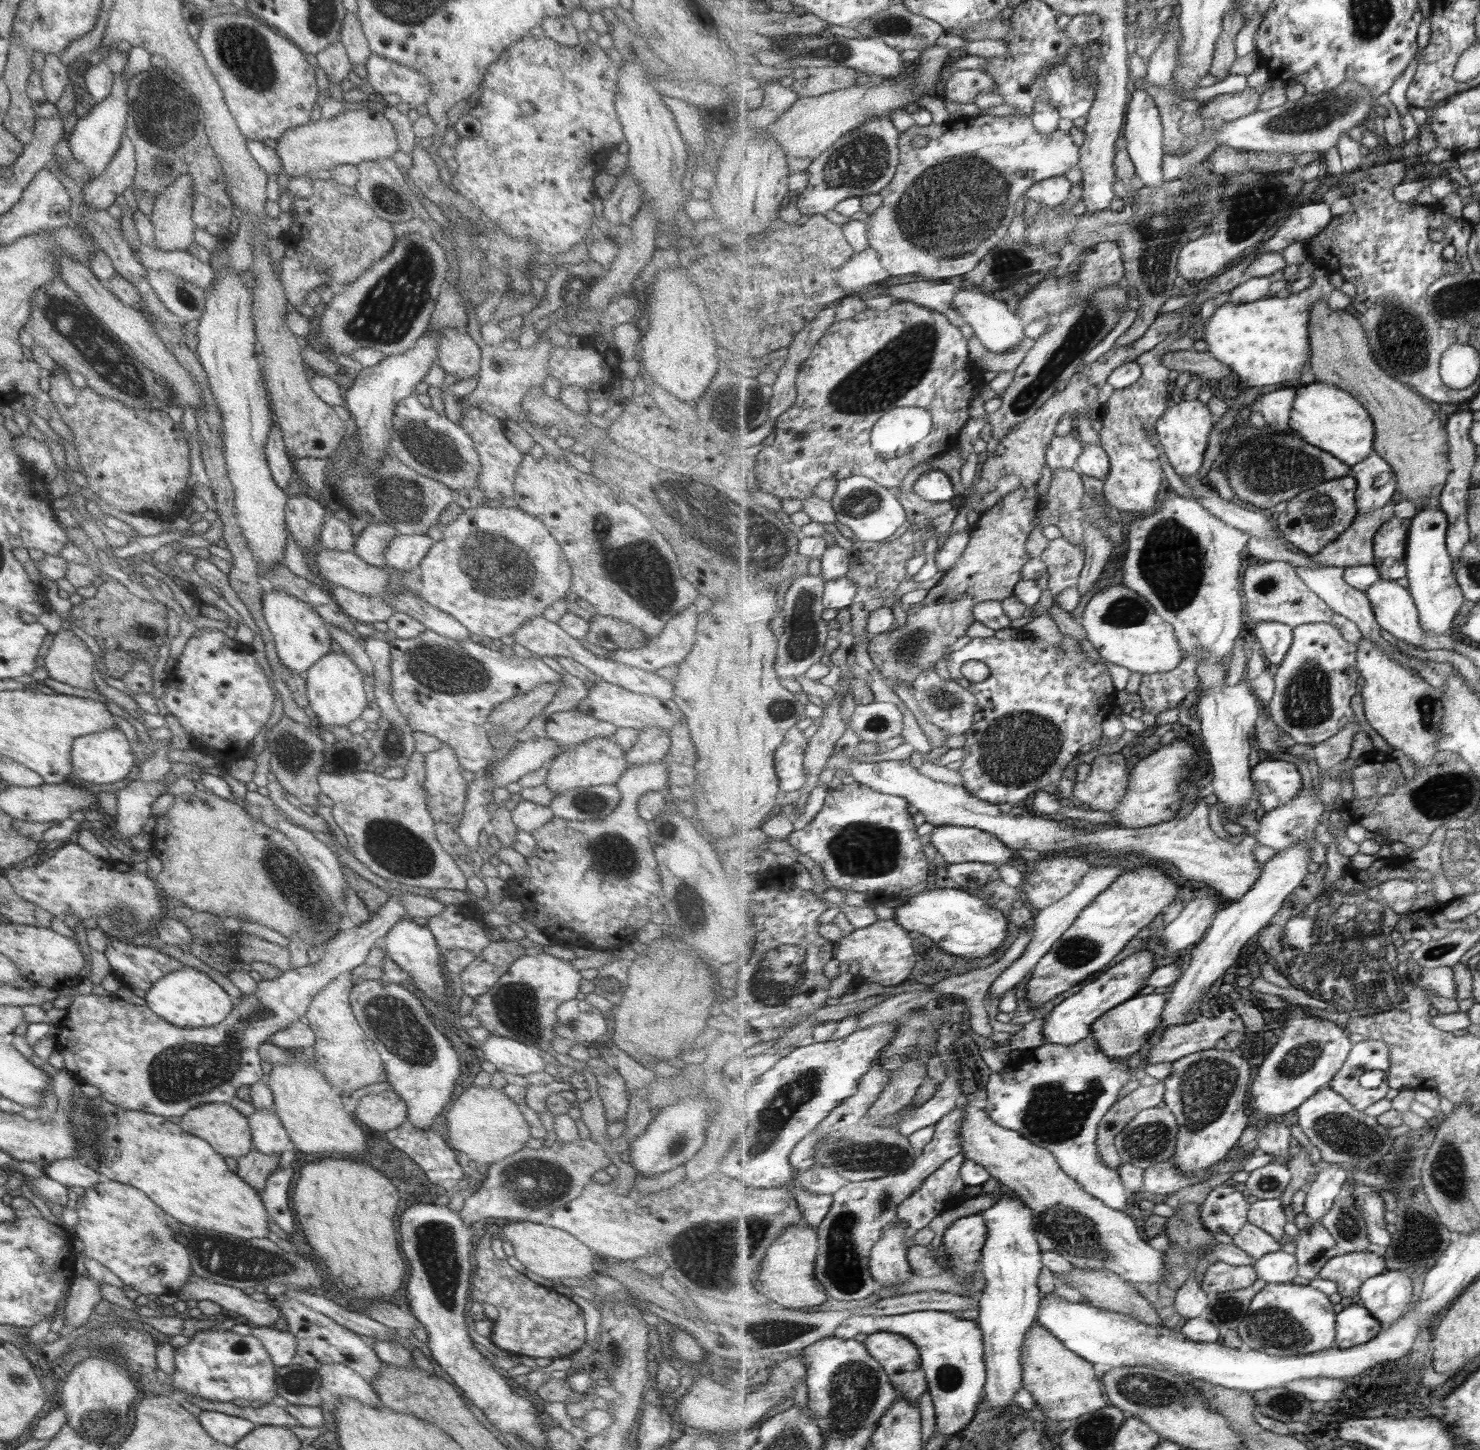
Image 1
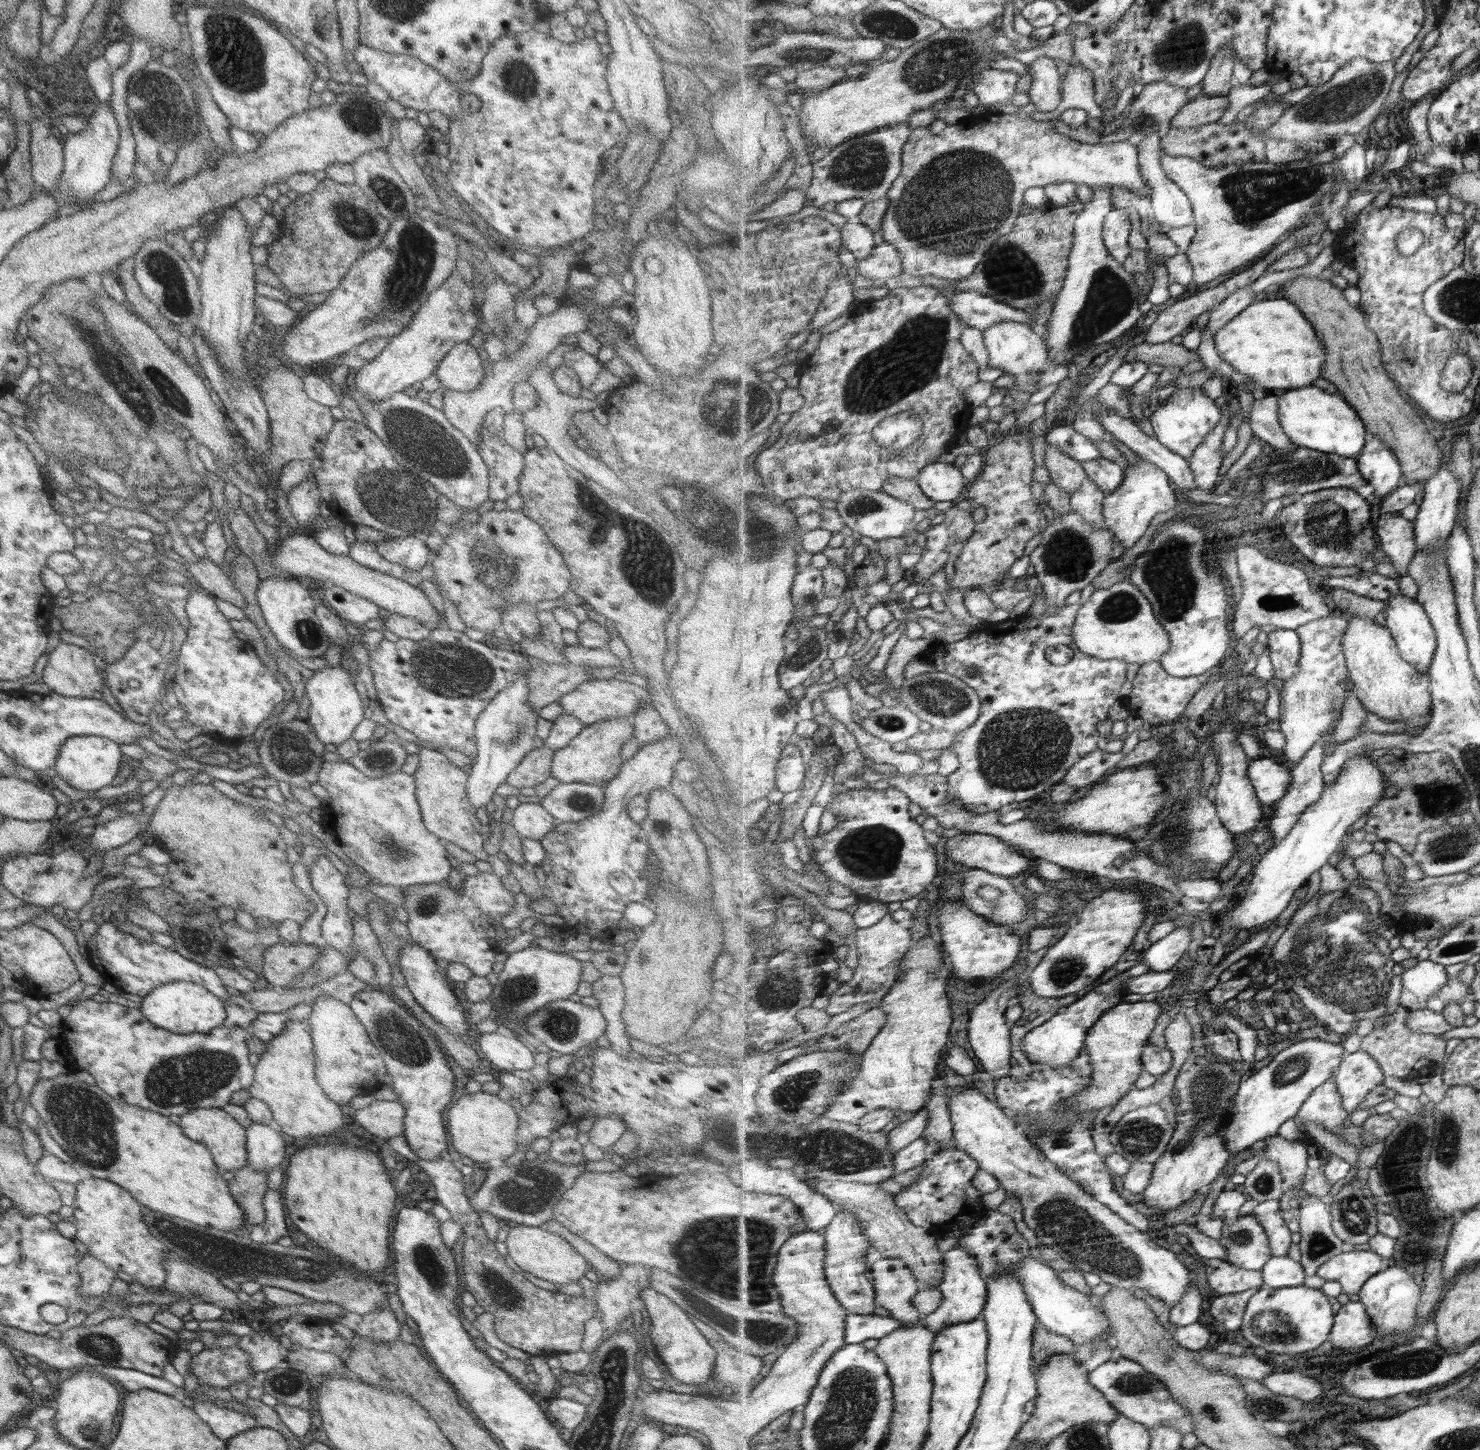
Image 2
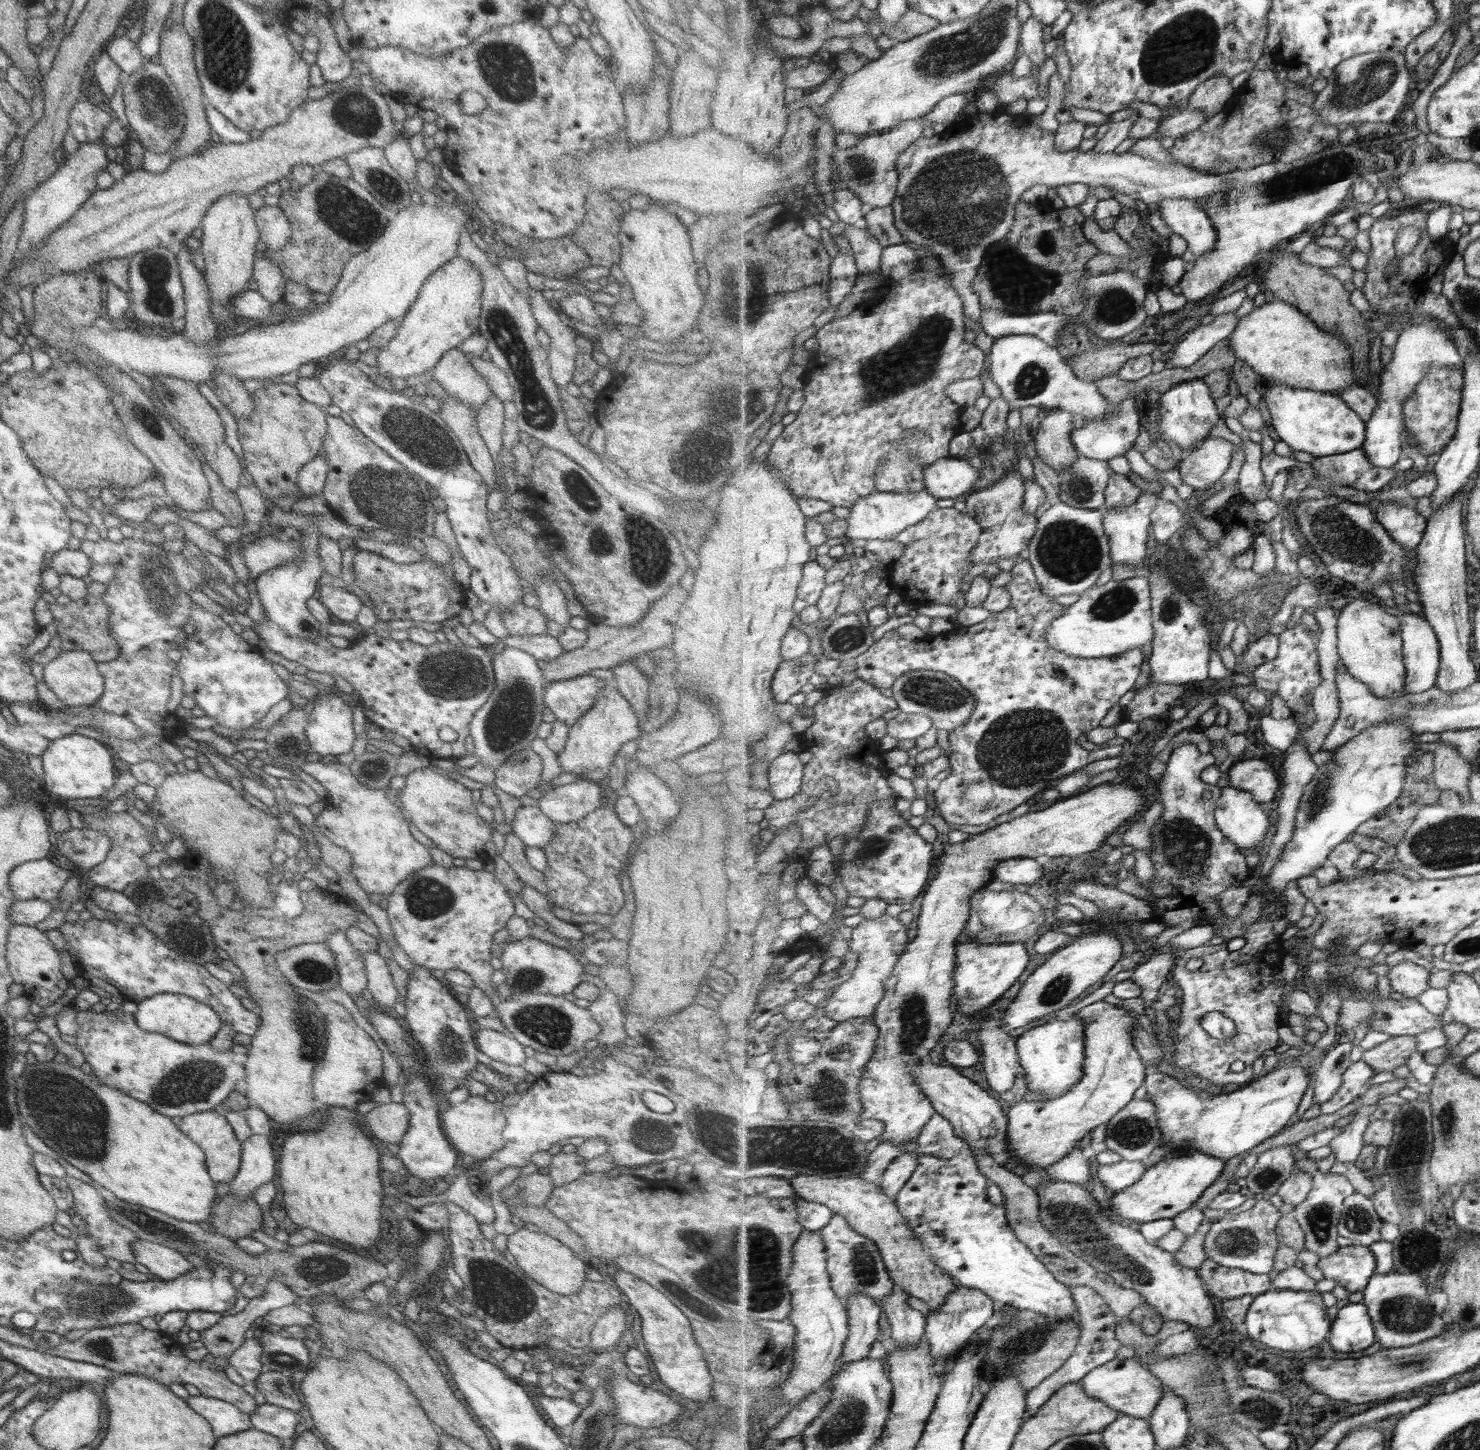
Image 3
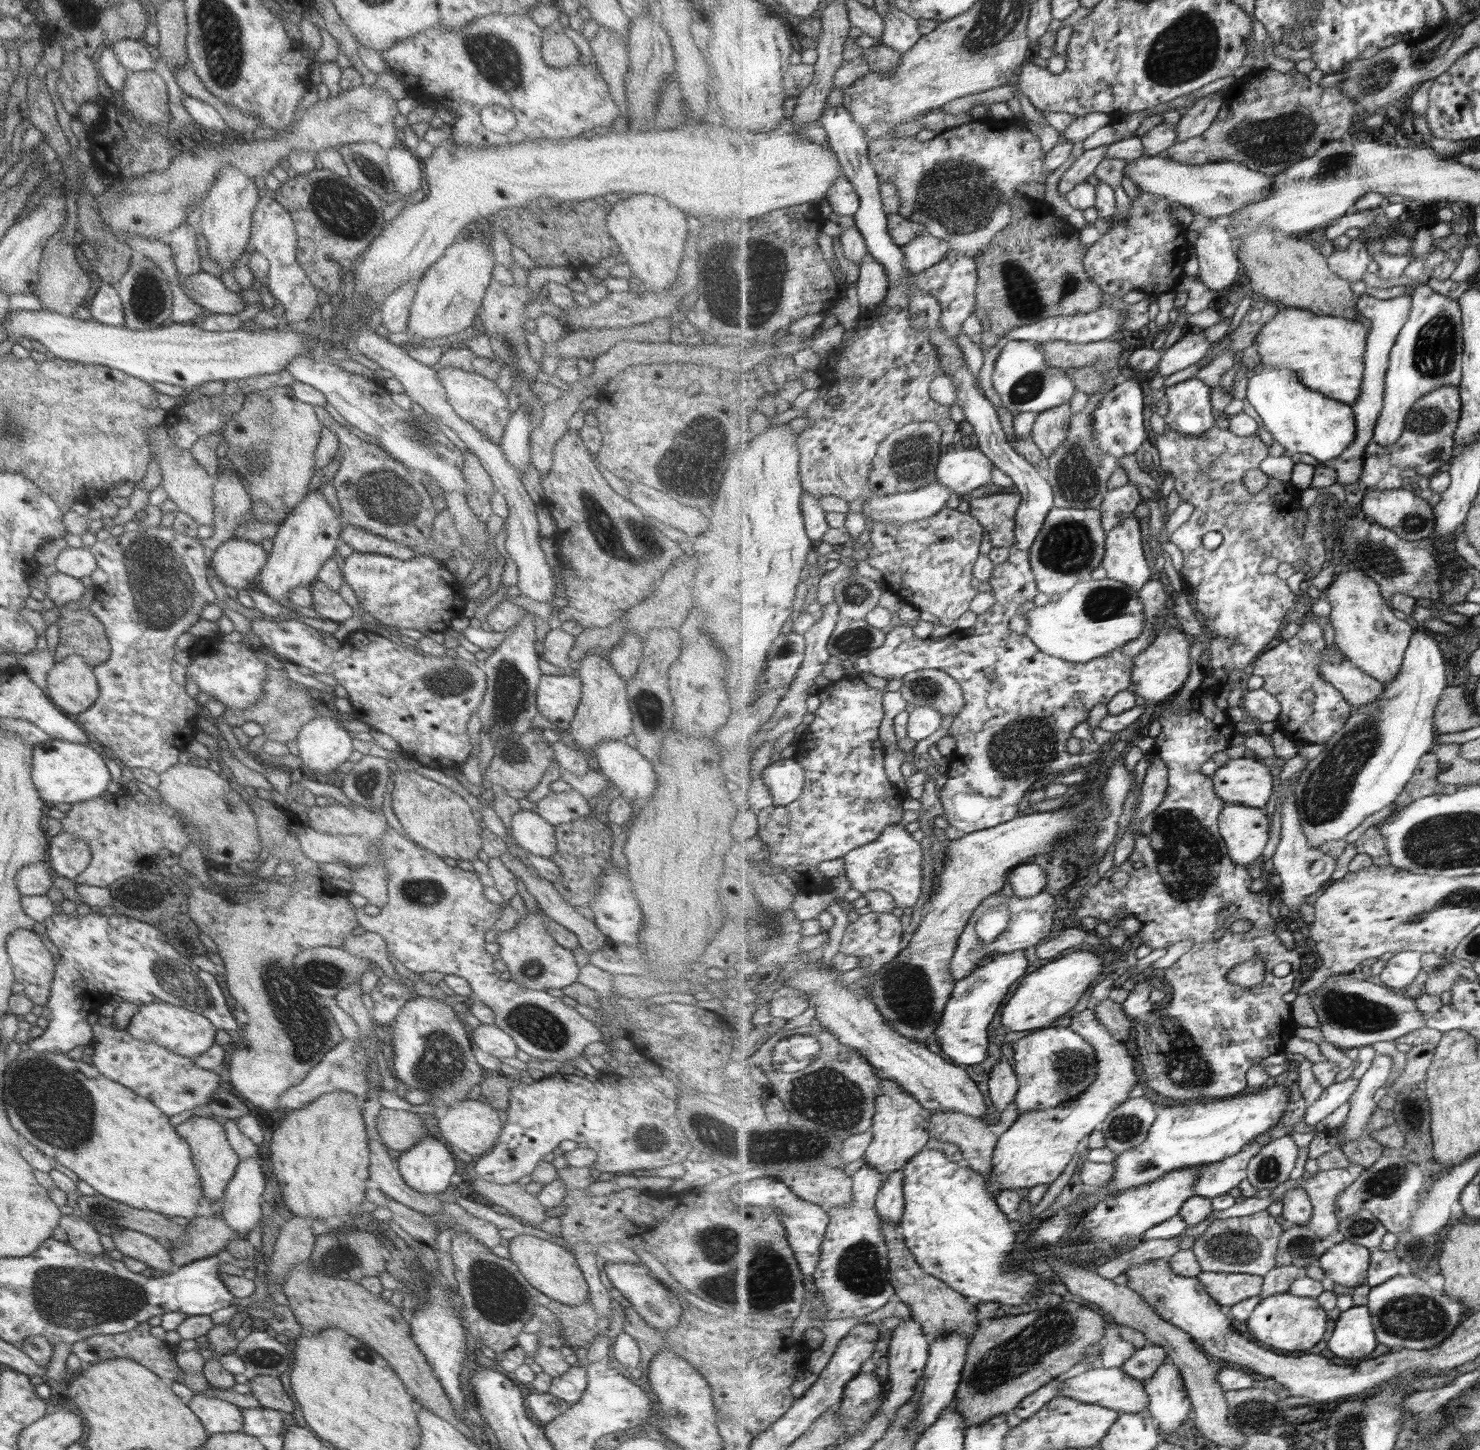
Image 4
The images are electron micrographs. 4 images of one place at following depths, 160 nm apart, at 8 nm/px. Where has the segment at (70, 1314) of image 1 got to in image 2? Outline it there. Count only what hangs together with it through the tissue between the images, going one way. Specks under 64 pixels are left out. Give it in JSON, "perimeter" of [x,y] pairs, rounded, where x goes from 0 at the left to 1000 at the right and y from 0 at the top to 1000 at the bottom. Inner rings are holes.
{"perimeter":[[[57,865],[54,867],[51,874],[53,879],[52,891],[55,895],[68,894],[74,889],[78,877],[74,876],[68,869]]]}

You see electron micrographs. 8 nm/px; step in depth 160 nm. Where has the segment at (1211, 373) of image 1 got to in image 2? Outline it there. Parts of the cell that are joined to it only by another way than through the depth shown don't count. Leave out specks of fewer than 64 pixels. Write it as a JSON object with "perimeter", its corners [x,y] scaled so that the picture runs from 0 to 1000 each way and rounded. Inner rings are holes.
{"perimeter":[[[789,235],[784,237],[772,236],[767,238],[763,240],[759,250],[771,249],[775,250],[775,251],[784,251],[789,254],[793,252],[799,254],[801,251],[811,248],[809,241],[803,241],[801,238],[799,239],[798,237]]]}

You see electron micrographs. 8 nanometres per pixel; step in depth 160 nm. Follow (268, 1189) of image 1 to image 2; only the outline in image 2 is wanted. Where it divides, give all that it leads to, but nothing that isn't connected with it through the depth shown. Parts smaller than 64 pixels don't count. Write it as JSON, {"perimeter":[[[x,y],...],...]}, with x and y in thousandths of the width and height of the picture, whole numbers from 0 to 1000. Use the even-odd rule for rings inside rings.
{"perimeter":[[[180,821],[178,824],[178,842],[172,847],[168,846],[168,855],[174,858],[186,857],[194,852],[194,846],[191,841],[190,823],[187,821]]]}

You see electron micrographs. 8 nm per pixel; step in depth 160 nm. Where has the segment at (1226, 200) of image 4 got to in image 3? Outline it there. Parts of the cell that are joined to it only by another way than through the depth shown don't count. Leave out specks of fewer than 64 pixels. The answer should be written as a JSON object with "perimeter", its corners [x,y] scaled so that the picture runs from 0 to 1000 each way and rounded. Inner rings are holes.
{"perimeter":[[[668,78],[654,79],[649,83],[645,83],[640,87],[640,89],[634,93],[624,94],[621,95],[610,107],[607,108],[607,119],[608,121],[607,127],[607,135],[603,141],[605,148],[605,156],[614,166],[614,168],[621,168],[627,171],[634,177],[636,183],[644,186],[644,199],[648,201],[648,205],[651,206],[653,217],[662,223],[665,211],[663,206],[658,201],[657,193],[661,190],[661,184],[666,180],[668,174],[668,170],[679,165],[686,155],[686,143],[691,137],[691,134],[701,128],[707,128],[709,130],[722,128],[722,127],[733,127],[737,130],[748,129],[753,133],[762,134],[766,138],[770,138],[774,141],[783,141],[790,137],[799,137],[799,138],[807,138],[814,145],[816,138],[818,134],[826,132],[830,130],[830,125],[828,120],[821,121],[816,118],[799,114],[799,112],[783,112],[779,110],[768,108],[764,103],[758,106],[748,105],[732,105],[732,103],[724,103],[724,105],[716,105],[713,102],[714,92],[702,89],[698,86],[697,81],[692,79],[671,80]]]}

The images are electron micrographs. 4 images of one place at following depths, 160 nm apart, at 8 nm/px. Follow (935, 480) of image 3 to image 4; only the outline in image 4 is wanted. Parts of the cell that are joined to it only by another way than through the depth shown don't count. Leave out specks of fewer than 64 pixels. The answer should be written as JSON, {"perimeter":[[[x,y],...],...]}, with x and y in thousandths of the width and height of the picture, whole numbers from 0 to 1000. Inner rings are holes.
{"perimeter":[[[661,307],[654,310],[649,308],[639,310],[632,321],[633,332],[637,335],[641,335],[647,341],[657,339],[666,334],[671,334],[670,332],[670,324],[671,324],[672,320],[668,314],[664,313]]]}

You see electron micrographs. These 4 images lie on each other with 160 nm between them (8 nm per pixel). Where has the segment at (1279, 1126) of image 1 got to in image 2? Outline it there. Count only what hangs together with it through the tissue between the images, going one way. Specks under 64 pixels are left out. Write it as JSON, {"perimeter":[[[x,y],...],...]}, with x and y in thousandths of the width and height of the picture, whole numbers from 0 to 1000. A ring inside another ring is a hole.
{"perimeter":[[[864,783],[860,783],[859,786],[859,789],[852,796],[853,799],[861,801],[864,803],[866,811],[872,820],[878,819],[886,810],[883,806],[883,790]]]}

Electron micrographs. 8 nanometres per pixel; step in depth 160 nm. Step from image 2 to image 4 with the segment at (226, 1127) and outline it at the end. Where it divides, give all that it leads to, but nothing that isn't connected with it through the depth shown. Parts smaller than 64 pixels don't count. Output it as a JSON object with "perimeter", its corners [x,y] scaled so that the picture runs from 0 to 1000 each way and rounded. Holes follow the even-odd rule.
{"perimeter":[[[130,769],[122,775],[118,777],[118,781],[124,788],[128,790],[129,796],[129,803],[133,807],[134,811],[134,818],[136,818],[136,826],[139,828],[148,828],[152,818],[155,816],[156,811],[159,809],[161,797],[156,793],[153,788],[151,777],[146,774],[144,771],[136,771]]]}

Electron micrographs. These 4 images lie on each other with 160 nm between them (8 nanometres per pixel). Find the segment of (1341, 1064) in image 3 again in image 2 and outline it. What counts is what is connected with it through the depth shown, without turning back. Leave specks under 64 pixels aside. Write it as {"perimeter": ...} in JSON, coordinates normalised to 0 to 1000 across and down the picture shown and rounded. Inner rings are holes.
{"perimeter":[[[901,743],[888,752],[888,754],[880,761],[877,770],[880,775],[883,773],[889,773],[897,777],[897,780],[907,784],[911,790],[920,793],[922,792],[921,777],[910,778],[909,774],[911,772],[911,769],[911,766],[907,764],[907,759],[904,752],[903,743]]]}

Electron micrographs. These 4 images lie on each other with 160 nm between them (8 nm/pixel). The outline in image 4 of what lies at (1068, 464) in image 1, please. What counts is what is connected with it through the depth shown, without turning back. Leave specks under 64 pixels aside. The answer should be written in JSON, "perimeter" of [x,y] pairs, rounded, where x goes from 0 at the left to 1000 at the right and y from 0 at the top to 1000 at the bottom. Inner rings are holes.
{"perimeter":[[[761,261],[751,268],[743,277],[743,280],[738,284],[740,293],[740,303],[745,312],[749,312],[753,316],[759,316],[762,313],[770,313],[778,304],[778,299],[774,294],[774,272],[771,265],[767,261]]]}

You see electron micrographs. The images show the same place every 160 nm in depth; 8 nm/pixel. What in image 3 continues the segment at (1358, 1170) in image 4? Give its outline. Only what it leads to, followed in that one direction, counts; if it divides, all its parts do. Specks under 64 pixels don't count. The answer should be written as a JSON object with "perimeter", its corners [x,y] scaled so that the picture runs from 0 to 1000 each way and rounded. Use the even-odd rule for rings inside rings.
{"perimeter":[[[878,797],[876,804],[878,805],[878,807],[882,807],[883,810],[887,810],[888,817],[884,825],[876,833],[874,833],[873,836],[882,850],[882,861],[886,864],[889,863],[891,869],[894,869],[905,863],[904,844],[906,841],[909,827],[916,823],[916,817],[908,810],[891,808],[889,800]]]}

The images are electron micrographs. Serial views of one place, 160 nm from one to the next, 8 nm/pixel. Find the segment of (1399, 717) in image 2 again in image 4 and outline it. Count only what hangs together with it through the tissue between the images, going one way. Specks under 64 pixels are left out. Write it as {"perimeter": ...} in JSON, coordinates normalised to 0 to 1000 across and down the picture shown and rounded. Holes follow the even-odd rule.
{"perimeter":[[[914,389],[909,390],[907,395],[895,406],[895,412],[899,417],[899,428],[901,433],[901,443],[910,454],[913,455],[916,460],[920,461],[924,466],[932,469],[933,471],[941,470],[947,463],[951,445],[957,434],[949,428],[945,428],[943,425],[943,421],[934,410],[932,404],[924,397],[919,392]]]}

